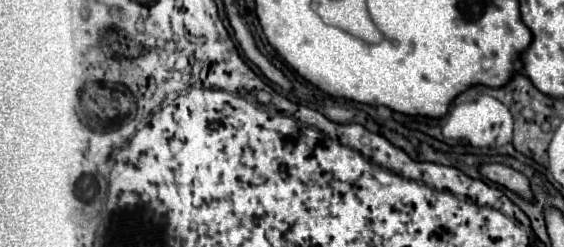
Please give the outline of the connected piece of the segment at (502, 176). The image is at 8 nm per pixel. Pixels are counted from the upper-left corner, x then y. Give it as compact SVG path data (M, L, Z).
M484 164L480 166L480 172L484 178L496 182L496 184L502 184L506 186L508 190L516 192L520 198L528 200L528 202L534 202L534 194L532 194L532 188L530 188L530 182L524 174L512 170L510 166L504 166L504 164Z

